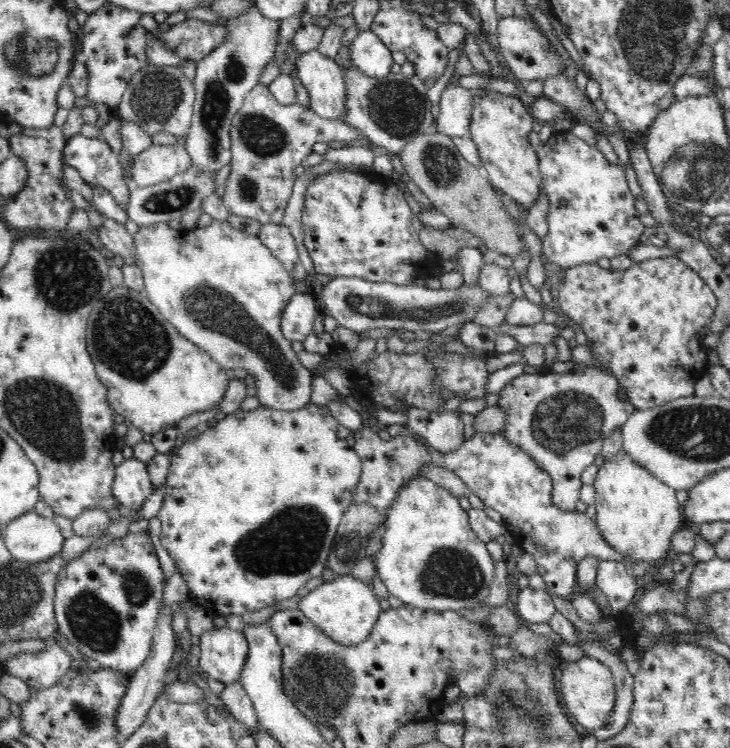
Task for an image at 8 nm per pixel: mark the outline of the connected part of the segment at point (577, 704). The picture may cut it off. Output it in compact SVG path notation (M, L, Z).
M584 655L578 661L567 662L561 673L559 696L563 706L567 706L576 720L589 732L604 727L615 702L615 680L611 668L593 656Z

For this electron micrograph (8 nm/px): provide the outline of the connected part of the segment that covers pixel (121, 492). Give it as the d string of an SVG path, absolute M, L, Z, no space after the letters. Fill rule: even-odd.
M126 458L116 466L113 494L125 511L142 508L153 490L147 463L138 458Z

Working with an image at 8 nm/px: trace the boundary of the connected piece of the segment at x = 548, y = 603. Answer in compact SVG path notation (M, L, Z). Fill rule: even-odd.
M525 587L518 594L516 604L517 615L534 624L549 624L550 619L558 610L556 599L549 594L548 590Z

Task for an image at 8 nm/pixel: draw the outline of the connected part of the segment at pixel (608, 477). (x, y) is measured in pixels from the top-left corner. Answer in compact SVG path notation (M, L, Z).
M623 446L601 464L593 486L598 527L602 531L602 537L610 543L610 546L638 560L658 560L658 558L664 560L670 549L670 538L683 528L685 521L682 506L676 499L677 491L658 479L646 466L640 465Z

